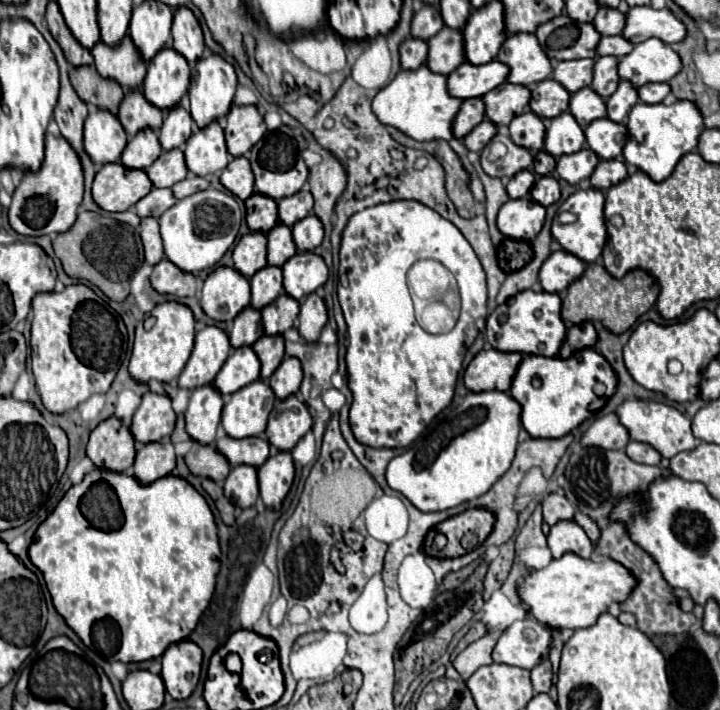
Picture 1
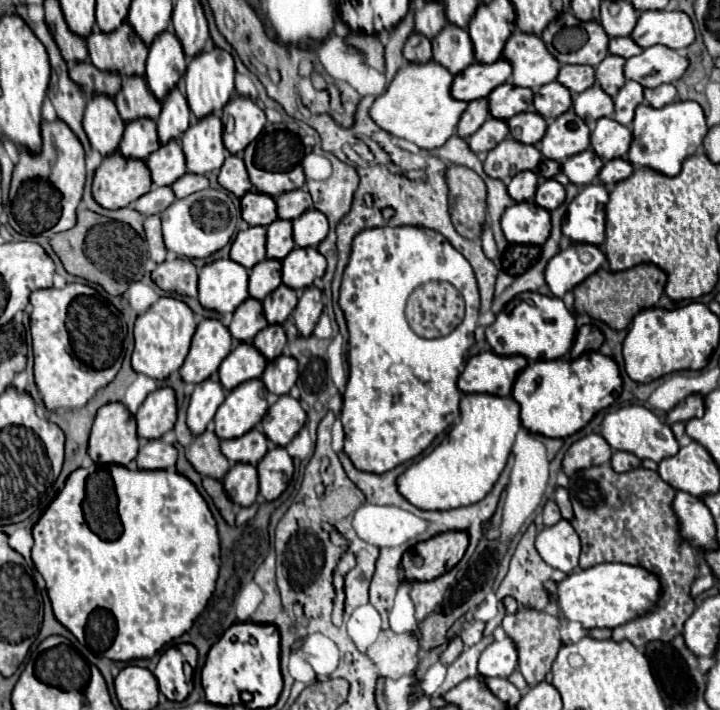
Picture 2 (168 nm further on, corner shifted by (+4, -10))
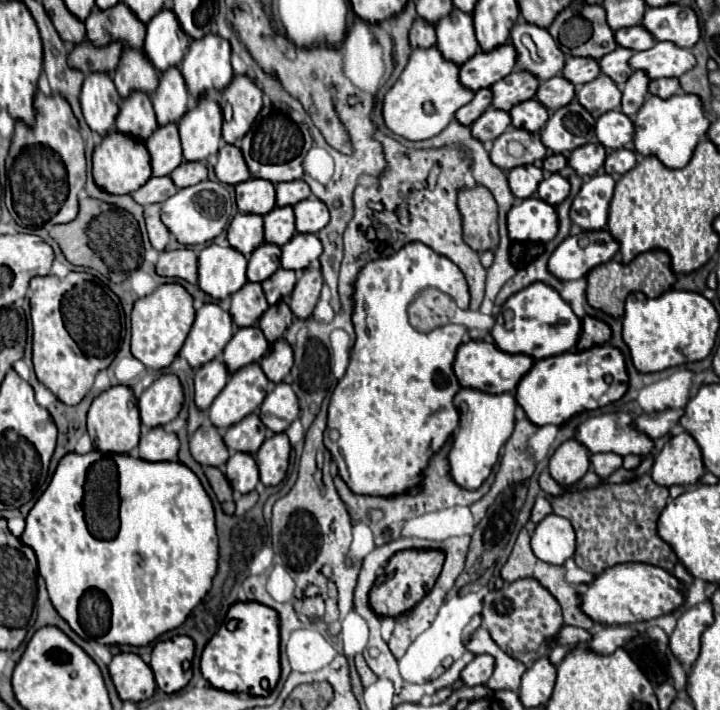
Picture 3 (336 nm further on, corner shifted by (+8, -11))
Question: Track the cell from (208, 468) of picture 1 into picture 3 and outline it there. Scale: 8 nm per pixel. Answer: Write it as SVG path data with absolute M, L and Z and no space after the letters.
M203 423L193 435L191 435L191 455L197 463L203 467L223 467L229 459L229 449L223 443L223 437L219 429L213 423Z

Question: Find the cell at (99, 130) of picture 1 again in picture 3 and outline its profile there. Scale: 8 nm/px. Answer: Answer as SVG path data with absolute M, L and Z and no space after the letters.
M89 73L85 77L81 109L89 127L99 135L105 135L113 129L121 101L123 99L119 97L109 73Z

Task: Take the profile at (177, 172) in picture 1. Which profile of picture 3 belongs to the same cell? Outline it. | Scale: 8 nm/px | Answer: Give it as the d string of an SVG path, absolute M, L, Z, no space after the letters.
M175 123L159 125L151 133L151 137L145 141L145 145L151 153L153 175L159 175L159 177L169 175L183 161L181 141L179 141L179 133L177 133Z

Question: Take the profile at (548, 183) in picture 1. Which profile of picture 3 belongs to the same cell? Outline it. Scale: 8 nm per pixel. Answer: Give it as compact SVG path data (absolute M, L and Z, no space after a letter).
M551 173L549 177L545 177L539 183L537 193L543 201L547 201L551 205L559 205L569 195L569 181L565 177L561 177L559 173Z

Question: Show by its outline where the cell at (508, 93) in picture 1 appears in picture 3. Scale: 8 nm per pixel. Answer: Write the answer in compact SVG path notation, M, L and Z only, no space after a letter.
M513 71L501 81L497 81L493 89L493 107L509 111L513 105L533 99L537 93L539 79L527 71Z

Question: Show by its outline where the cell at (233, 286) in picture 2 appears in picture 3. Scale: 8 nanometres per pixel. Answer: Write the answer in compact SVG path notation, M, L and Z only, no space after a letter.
M211 243L199 253L199 281L197 281L197 285L213 299L225 299L227 295L239 291L247 283L245 271L247 271L247 257L243 253L239 253L233 247L221 247L217 243Z

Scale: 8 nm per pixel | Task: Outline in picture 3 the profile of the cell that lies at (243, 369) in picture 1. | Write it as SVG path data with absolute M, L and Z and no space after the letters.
M257 325L239 327L223 349L223 361L229 371L237 371L253 361L259 361L267 353L267 347L269 341Z

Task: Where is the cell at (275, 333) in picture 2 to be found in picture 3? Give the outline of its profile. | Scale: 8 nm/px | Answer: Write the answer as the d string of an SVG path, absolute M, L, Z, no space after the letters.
M279 301L271 305L259 319L259 327L265 333L267 341L273 343L275 339L283 337L287 327L293 323L293 313L285 301Z

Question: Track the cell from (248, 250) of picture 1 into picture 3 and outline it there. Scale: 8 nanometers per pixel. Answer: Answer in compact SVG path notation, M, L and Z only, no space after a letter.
M237 213L227 229L227 239L231 247L241 251L243 255L251 255L255 247L259 247L263 237L263 217L257 213Z

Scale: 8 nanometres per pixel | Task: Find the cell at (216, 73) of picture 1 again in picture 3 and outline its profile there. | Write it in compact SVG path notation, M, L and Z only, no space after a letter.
M219 35L193 39L181 61L181 71L193 97L199 97L207 89L227 87L233 75L229 41Z

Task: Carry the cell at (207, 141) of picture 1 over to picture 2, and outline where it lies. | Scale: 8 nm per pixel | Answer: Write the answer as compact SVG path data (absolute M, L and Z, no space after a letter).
M217 116L197 120L183 134L183 154L187 160L187 170L191 174L209 174L223 166L225 146L221 140L223 124Z

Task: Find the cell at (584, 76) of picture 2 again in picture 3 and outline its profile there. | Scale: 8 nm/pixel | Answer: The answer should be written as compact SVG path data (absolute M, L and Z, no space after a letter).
M567 57L563 77L569 79L573 85L583 85L595 79L601 73L599 63L591 57Z

